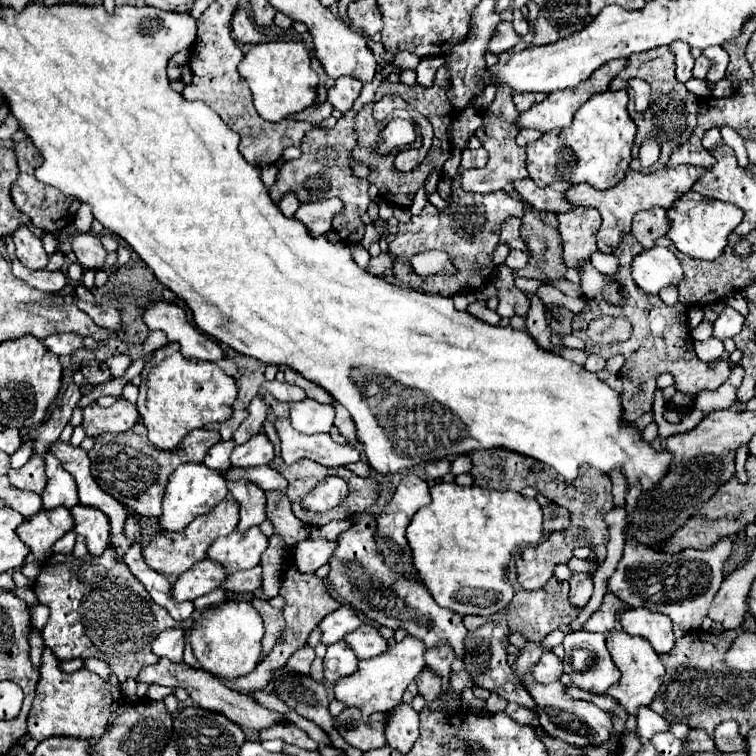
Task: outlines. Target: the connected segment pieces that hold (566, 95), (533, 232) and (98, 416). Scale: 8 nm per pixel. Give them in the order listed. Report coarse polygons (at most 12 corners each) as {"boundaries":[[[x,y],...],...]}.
{"boundaries":[[[628,58],[612,60],[572,90],[520,114],[520,128],[566,128],[584,102],[606,92]],[[526,208],[530,260],[516,276],[564,280],[556,214]],[[122,396],[108,408],[83,409],[88,436],[124,432],[140,420]]]}

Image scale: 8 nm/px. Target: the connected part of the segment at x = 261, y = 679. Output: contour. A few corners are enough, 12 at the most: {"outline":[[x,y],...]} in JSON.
{"outline":[[290,556],[278,592],[286,632],[272,652],[228,688],[250,694],[304,646],[340,604],[322,578],[300,574]]}

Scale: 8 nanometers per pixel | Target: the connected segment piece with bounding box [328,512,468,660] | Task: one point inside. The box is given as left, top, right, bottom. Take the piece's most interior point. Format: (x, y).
(361, 579)

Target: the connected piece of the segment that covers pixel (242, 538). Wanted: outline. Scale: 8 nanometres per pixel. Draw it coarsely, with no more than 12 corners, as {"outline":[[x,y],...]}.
{"outline":[[258,526],[234,530],[208,548],[232,574],[260,564],[268,538]]}

